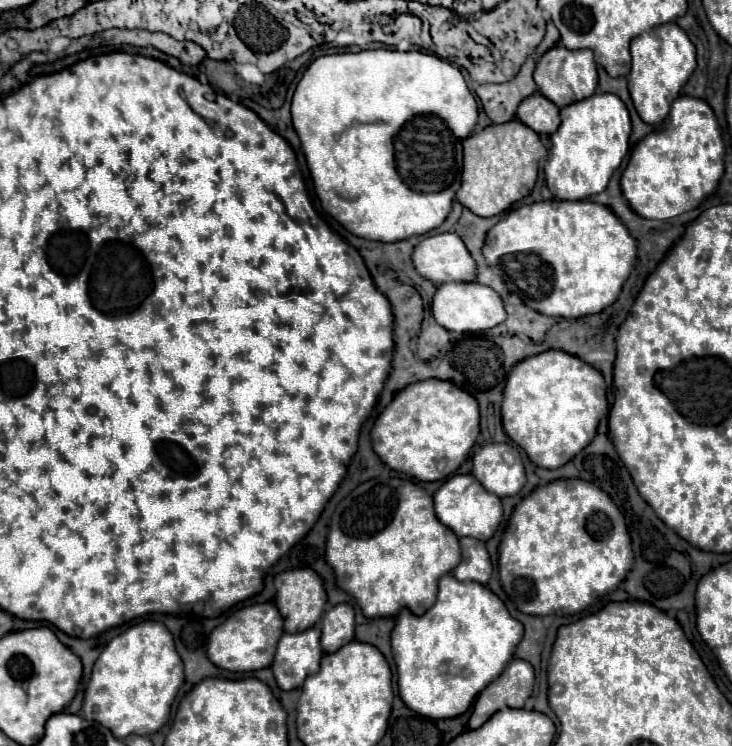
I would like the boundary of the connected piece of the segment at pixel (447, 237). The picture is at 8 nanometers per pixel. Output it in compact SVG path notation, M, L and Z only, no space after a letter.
M455 232L423 238L413 252L417 272L439 284L455 280L475 280L475 260Z

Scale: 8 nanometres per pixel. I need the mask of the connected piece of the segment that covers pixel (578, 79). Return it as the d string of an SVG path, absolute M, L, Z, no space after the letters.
M555 44L537 60L535 84L539 86L539 92L559 108L591 96L597 90L597 66L591 50L569 50L563 44Z

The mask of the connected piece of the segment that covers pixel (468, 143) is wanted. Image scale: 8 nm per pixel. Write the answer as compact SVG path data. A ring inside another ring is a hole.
M519 120L491 124L479 134L471 134L463 140L463 150L465 160L457 200L477 216L497 216L525 198L537 182L539 160L547 156L539 136Z

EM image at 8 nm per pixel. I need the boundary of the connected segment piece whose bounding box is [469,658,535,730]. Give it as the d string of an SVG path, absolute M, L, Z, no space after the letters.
M513 658L505 672L493 680L477 698L473 714L469 718L469 728L483 726L497 710L509 708L523 708L525 700L531 696L535 682L533 666L525 660Z

